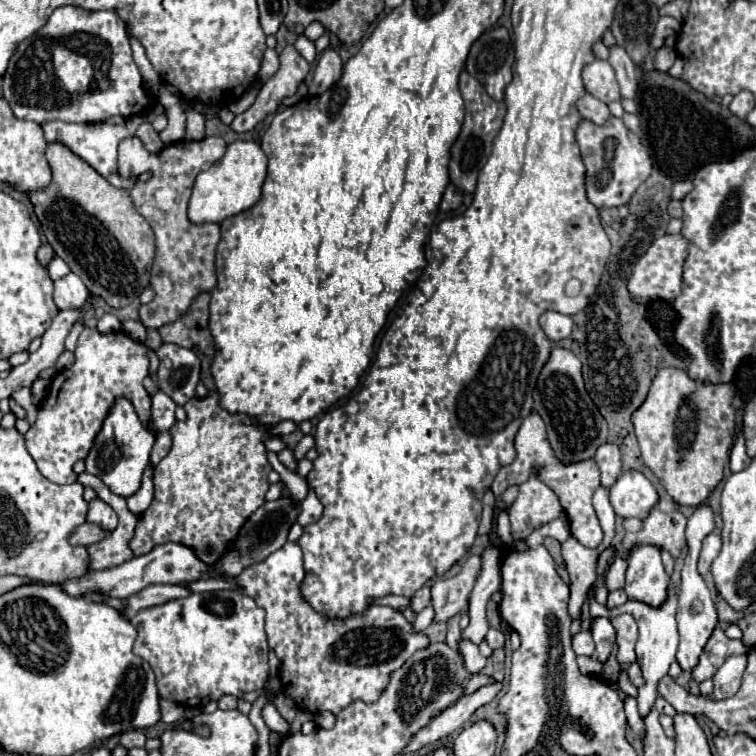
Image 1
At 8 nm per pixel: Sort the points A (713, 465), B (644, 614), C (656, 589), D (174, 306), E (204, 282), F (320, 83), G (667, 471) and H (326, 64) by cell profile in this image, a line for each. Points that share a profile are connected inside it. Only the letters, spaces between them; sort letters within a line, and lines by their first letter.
A G
B
C
D E
F H

